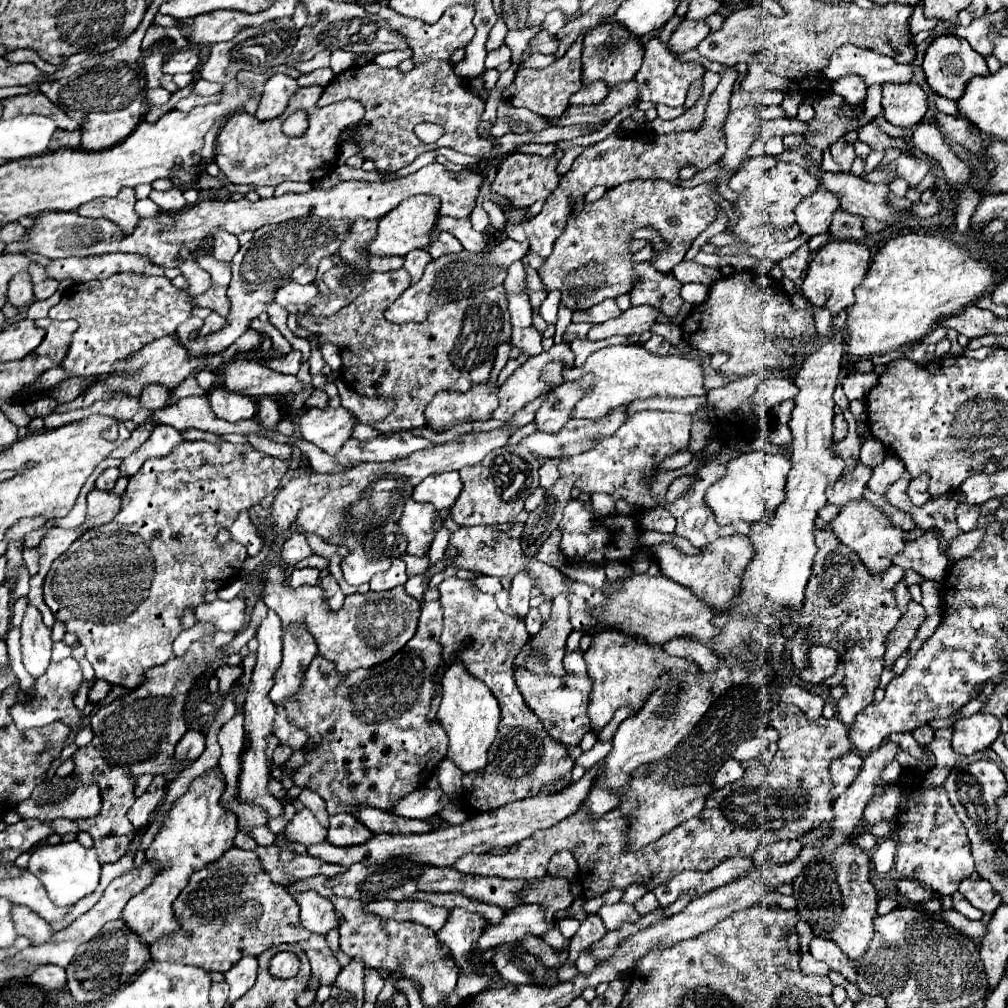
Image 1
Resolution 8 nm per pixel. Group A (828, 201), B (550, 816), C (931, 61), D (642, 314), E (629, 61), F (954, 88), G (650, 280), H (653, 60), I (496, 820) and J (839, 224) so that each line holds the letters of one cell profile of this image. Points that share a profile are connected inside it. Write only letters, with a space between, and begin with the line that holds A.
A
B I
C F
D
E
G
H
J

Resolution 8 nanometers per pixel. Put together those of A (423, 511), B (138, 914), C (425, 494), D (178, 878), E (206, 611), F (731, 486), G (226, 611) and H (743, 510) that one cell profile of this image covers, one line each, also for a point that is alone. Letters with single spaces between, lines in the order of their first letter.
A
B D
C
E G
F H

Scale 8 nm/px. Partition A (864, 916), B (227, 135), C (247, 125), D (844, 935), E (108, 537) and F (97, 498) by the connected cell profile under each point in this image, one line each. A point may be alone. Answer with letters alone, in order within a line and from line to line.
A D
B C
E
F

